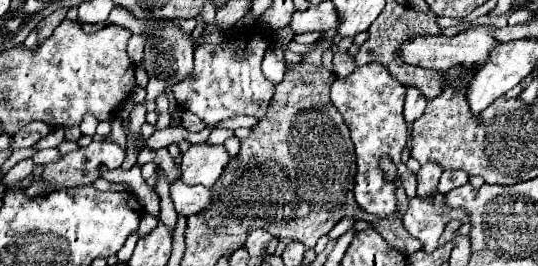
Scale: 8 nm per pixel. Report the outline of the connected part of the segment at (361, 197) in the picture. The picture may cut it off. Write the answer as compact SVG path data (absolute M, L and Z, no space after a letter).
M383 64L359 66L353 74L349 74L347 78L337 78L331 86L331 102L345 118L345 124L351 130L351 140L355 144L357 156L357 174L353 188L355 202L365 212L380 219L392 216L397 210L395 185L387 183L381 170L377 168L381 154L389 154L397 164L399 178L403 182L403 188L407 190L407 196L415 196L417 192L415 174L401 162L401 150L405 148L407 142L407 124L403 120L403 98L405 86L397 82Z

